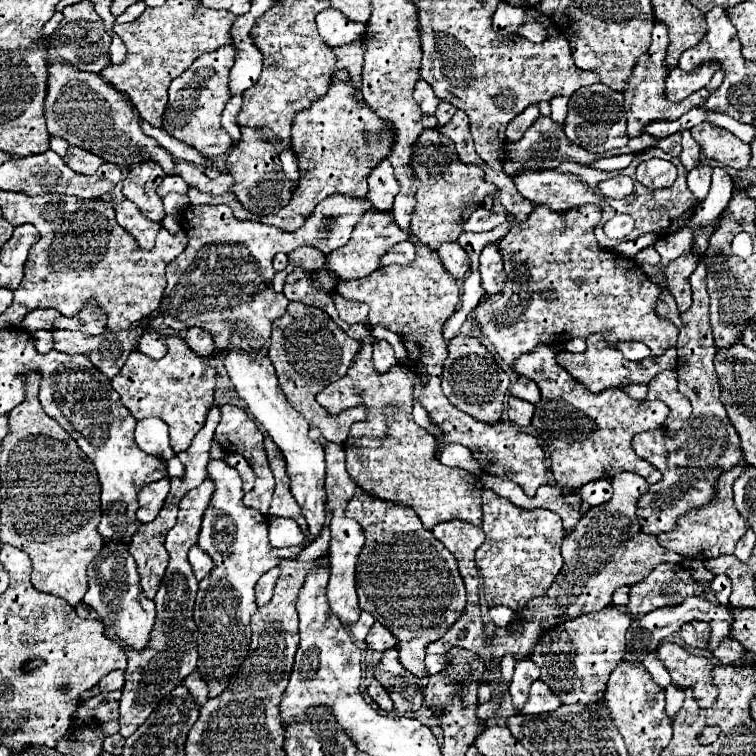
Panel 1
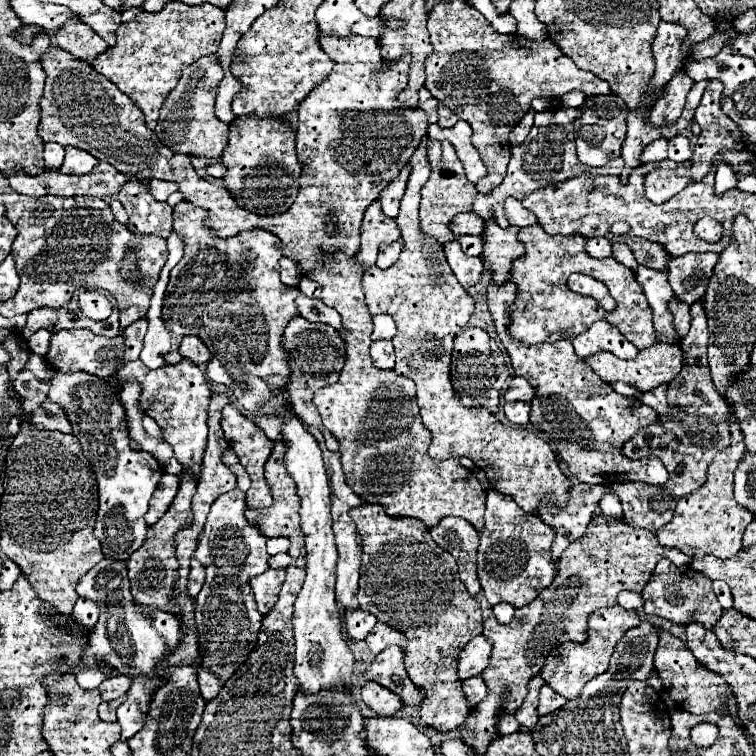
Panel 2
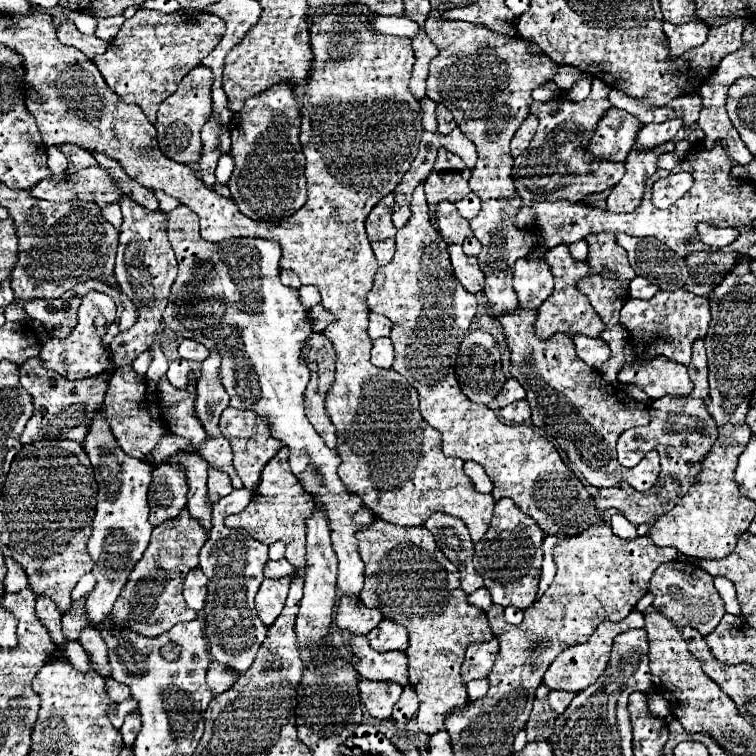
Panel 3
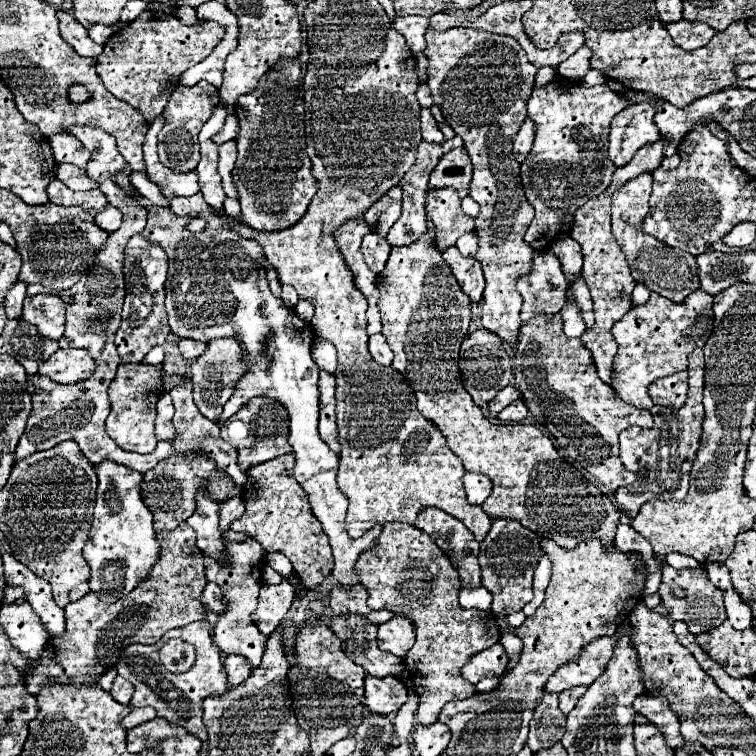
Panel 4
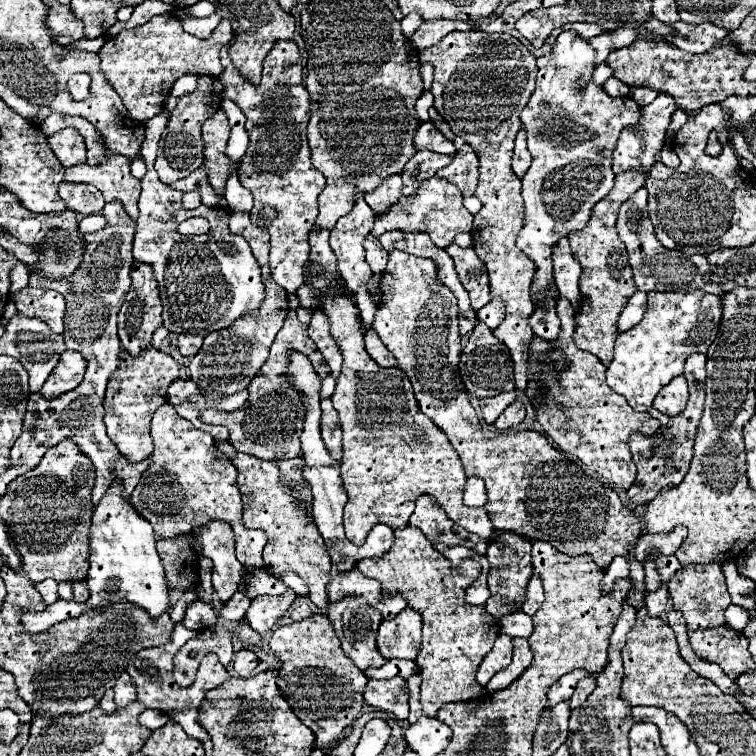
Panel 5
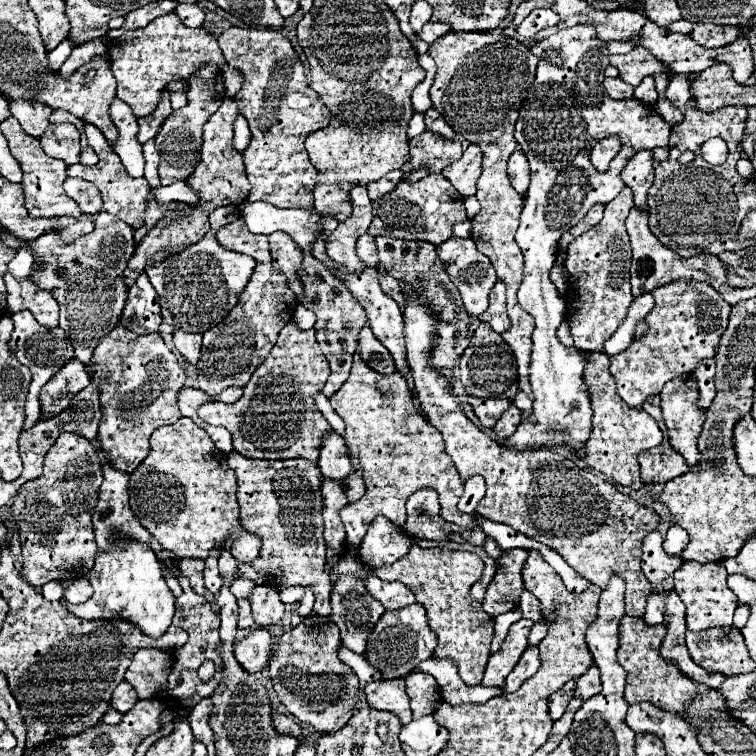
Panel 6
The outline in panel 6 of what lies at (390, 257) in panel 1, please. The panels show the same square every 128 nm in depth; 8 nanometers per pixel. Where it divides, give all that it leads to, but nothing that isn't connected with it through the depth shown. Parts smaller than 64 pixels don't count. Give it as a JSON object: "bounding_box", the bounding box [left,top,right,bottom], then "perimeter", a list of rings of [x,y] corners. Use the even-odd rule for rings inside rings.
{"bounding_box":[356,234,378,266],"perimeter":[[[364,234],[356,242],[356,254],[366,266],[376,266],[378,264],[378,252],[374,246],[374,238],[370,234]]]}

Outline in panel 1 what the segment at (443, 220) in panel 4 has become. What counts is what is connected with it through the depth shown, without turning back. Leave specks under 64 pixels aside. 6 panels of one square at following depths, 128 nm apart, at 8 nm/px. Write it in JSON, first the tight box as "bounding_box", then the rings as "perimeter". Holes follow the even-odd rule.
{"bounding_box":[464,208,506,232],"perimeter":[[[478,208],[476,212],[472,212],[472,216],[464,222],[464,232],[486,232],[486,230],[492,230],[494,226],[502,224],[506,220],[504,214],[494,214],[492,210],[484,210],[484,208]]]}

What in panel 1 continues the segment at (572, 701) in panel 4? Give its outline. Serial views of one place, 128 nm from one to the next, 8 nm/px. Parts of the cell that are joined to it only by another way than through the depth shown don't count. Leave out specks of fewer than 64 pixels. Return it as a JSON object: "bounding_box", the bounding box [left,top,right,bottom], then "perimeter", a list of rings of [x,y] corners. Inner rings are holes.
{"bounding_box":[522,682,560,714],"perimeter":[[[534,682],[530,688],[530,698],[526,702],[526,706],[522,708],[524,714],[544,714],[544,712],[552,712],[560,706],[558,696],[552,694],[552,690],[544,684],[544,682]]]}

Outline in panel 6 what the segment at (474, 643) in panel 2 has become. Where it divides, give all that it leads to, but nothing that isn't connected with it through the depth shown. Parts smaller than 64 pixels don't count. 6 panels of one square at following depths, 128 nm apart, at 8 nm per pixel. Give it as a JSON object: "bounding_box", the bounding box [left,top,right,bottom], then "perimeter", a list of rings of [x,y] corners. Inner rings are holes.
{"bounding_box":[492,618,534,688],"perimeter":[[[526,618],[518,620],[516,624],[510,626],[510,632],[508,632],[502,648],[496,654],[502,658],[496,658],[496,672],[492,672],[492,684],[498,684],[498,688],[504,686],[506,676],[518,664],[520,656],[524,654],[524,648],[528,648],[528,634],[530,634],[532,626],[534,626],[534,622],[526,620]]]}

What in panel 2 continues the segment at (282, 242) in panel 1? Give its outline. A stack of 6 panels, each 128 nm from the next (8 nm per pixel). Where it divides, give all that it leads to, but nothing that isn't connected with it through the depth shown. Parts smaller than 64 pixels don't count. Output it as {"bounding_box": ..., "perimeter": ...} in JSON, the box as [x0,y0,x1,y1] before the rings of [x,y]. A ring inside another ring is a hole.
{"bounding_box":[162,166,410,442],"perimeter":[[[406,166],[400,176],[388,184],[388,188],[384,188],[384,192],[380,194],[380,204],[382,204],[382,210],[390,216],[390,218],[396,218],[398,216],[398,208],[400,208],[400,200],[404,196],[404,190],[406,190],[406,182],[408,182],[408,176],[410,176],[410,166]],[[180,202],[174,208],[172,230],[184,242],[184,258],[170,272],[162,308],[166,326],[180,336],[198,336],[212,354],[206,366],[208,380],[228,386],[238,404],[254,416],[256,426],[260,426],[270,440],[282,442],[280,420],[276,420],[276,416],[260,416],[260,404],[264,404],[264,400],[272,396],[272,388],[276,388],[276,392],[284,392],[288,410],[292,412],[286,390],[292,372],[282,346],[284,328],[294,316],[302,314],[308,322],[322,322],[338,330],[342,328],[340,314],[316,298],[298,296],[298,288],[282,284],[278,274],[282,244],[266,230],[248,230],[226,240],[216,238],[204,228],[204,210],[190,202]]]}

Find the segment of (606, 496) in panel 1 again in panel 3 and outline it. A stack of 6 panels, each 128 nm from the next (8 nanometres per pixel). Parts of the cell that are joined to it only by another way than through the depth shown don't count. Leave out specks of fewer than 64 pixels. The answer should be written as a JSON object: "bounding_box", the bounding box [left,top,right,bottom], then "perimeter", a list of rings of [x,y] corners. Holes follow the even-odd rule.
{"bounding_box":[610,514,638,540],"perimeter":[[[612,514],[610,526],[618,538],[628,538],[628,540],[638,538],[638,528],[634,524],[630,524],[622,514]]]}

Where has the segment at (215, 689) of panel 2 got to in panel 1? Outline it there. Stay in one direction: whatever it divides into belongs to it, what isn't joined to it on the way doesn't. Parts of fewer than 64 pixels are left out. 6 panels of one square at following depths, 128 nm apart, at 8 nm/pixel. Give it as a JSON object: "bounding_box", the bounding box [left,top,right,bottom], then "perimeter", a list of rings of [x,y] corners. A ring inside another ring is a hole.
{"bounding_box":[184,670,208,706],"perimeter":[[[194,670],[186,680],[184,680],[184,686],[190,690],[190,694],[194,696],[194,700],[202,706],[206,700],[208,700],[208,686],[204,684],[202,676],[198,670]]]}

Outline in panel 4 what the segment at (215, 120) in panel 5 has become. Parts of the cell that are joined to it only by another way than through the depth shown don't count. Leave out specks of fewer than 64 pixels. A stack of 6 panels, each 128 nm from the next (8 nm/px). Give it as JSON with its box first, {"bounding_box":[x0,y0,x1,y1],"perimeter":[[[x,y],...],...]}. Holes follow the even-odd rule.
{"bounding_box":[214,114,238,146],"perimeter":[[[228,114],[222,130],[214,136],[214,144],[220,146],[220,144],[224,144],[224,142],[228,142],[228,140],[232,140],[236,136],[238,136],[238,120],[236,120],[234,114]]]}

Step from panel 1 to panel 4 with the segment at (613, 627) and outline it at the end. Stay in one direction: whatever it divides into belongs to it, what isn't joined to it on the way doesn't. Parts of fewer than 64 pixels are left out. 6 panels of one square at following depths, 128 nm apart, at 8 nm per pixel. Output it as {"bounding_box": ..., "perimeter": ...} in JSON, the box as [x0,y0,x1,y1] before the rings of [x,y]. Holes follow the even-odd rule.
{"bounding_box":[546,636,620,692],"perimeter":[[[604,636],[588,644],[588,648],[582,650],[584,656],[580,656],[576,662],[564,664],[556,670],[556,676],[552,676],[546,684],[548,692],[564,692],[574,686],[590,686],[606,668],[608,660],[612,658],[614,644],[620,636]]]}

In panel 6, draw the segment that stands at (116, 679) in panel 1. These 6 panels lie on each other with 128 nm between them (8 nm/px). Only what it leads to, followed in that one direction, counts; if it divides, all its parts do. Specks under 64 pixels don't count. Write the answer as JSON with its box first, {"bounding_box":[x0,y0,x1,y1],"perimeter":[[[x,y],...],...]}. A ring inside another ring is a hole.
{"bounding_box":[110,682,138,714],"perimeter":[[[122,682],[114,692],[112,692],[112,702],[110,706],[114,710],[118,710],[120,714],[126,714],[128,710],[132,710],[132,706],[138,702],[138,696],[134,692],[134,688],[126,682]]]}

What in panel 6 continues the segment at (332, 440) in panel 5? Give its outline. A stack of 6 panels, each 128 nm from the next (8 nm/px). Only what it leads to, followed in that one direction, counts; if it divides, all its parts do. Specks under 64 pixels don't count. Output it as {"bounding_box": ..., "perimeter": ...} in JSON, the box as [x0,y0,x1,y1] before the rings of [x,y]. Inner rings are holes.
{"bounding_box":[318,432,350,482],"perimeter":[[[332,432],[324,438],[324,446],[320,450],[320,460],[318,466],[322,470],[322,474],[330,480],[338,480],[342,482],[348,472],[350,472],[350,460],[348,460],[348,448],[344,444],[344,440]]]}

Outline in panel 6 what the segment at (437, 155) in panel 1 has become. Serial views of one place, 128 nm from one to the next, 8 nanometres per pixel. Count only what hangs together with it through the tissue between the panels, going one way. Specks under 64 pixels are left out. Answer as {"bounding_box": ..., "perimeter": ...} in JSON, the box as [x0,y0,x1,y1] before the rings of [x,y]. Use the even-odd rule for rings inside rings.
{"bounding_box":[442,144,482,196],"perimeter":[[[470,144],[462,158],[452,162],[448,168],[442,170],[442,174],[452,182],[452,186],[462,196],[476,194],[476,180],[480,178],[480,164],[482,164],[482,152],[476,144]]]}

